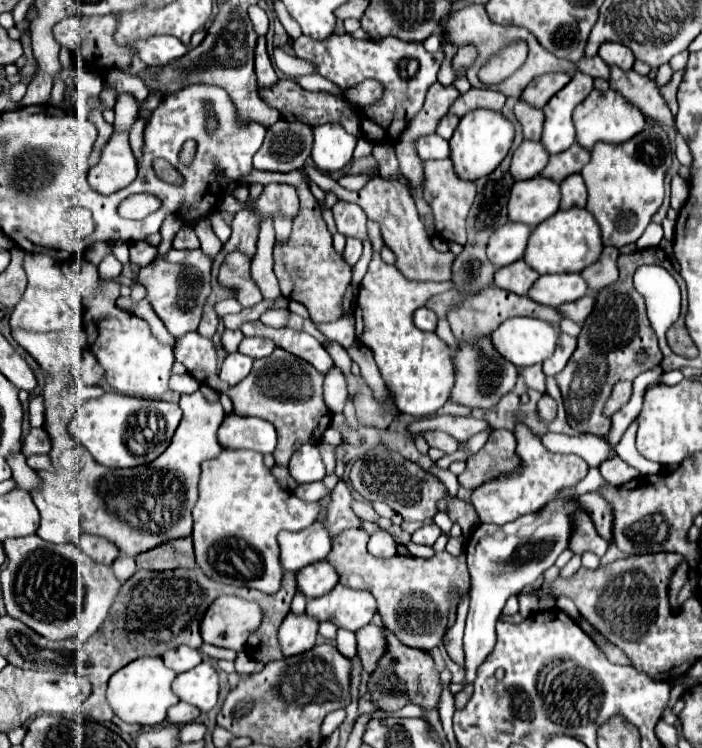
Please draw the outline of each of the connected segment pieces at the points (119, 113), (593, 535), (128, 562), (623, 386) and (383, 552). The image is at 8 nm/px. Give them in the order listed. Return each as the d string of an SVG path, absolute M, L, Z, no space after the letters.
M121 94L117 98L117 104L115 104L115 124L117 128L125 128L125 130L131 130L131 124L137 116L137 102L131 94Z
M579 508L577 516L575 516L575 530L573 530L569 548L575 554L583 554L585 550L593 550L599 556L603 556L607 550L607 540L597 534L591 518L587 516L587 512L583 508Z
M119 556L119 558L113 562L111 570L113 570L113 574L115 574L117 580L121 580L121 582L123 582L123 580L129 580L129 578L135 574L135 570L137 570L137 566L135 566L135 558Z
M621 382L621 384L615 384L611 396L609 396L609 402L605 402L605 414L611 418L623 404L629 402L633 394L633 384L631 382Z
M377 530L375 534L371 534L371 540L369 540L369 552L377 558L389 558L389 556L395 556L397 554L397 546L395 546L395 540L389 532L385 530Z

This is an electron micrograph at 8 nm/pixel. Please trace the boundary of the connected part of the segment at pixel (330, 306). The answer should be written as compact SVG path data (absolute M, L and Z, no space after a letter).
M253 170L251 180L255 182L287 182L297 188L299 194L299 214L293 218L293 230L291 236L275 244L273 248L273 260L275 260L275 276L281 286L281 294L287 300L295 300L305 304L309 310L311 318L315 322L333 322L341 316L341 300L343 294L351 282L351 266L345 264L345 260L335 252L333 248L333 238L325 226L325 220L321 218L321 208L319 202L313 198L309 184L303 180L299 172L289 172L289 174L277 174L277 172L257 172Z

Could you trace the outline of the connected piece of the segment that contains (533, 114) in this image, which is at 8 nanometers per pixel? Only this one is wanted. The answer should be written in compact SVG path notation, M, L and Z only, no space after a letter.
M525 102L515 104L515 118L519 120L523 128L523 136L527 140L539 140L541 138L541 128L543 128L543 110L537 110Z

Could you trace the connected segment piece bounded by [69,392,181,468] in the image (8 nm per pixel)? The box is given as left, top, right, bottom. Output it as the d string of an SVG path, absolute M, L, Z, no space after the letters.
M109 392L109 394L103 394L101 398L95 398L95 400L87 400L73 416L71 424L69 424L69 434L81 444L85 446L91 456L101 462L103 466L109 466L109 468L131 468L131 466L139 466L139 464L147 464L147 454L145 456L137 456L135 452L129 450L127 446L127 428L129 428L129 422L137 416L137 410L141 408L151 408L157 412L157 420L161 422L159 426L165 426L161 432L159 432L159 442L161 444L167 444L165 440L169 440L181 420L181 408L179 404L173 404L173 402L163 402L163 400L141 400L141 398L133 398L133 396L121 396L117 392Z

